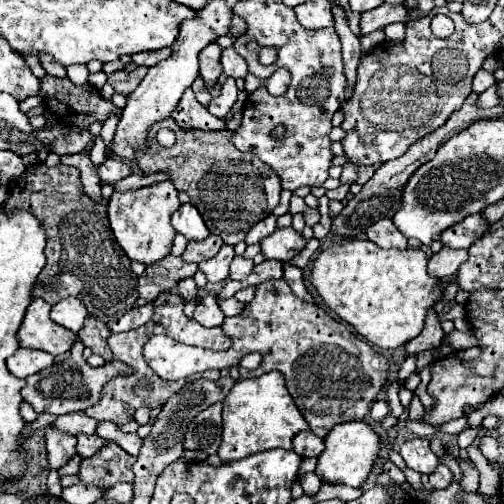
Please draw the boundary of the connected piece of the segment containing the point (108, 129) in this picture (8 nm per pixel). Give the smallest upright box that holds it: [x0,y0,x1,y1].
[100,114,120,157]

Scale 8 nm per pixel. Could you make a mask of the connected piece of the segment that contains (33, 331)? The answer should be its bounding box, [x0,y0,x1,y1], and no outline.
[18,298,76,356]

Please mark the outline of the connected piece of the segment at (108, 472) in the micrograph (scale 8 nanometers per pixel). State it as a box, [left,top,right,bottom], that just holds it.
[78,442,136,488]

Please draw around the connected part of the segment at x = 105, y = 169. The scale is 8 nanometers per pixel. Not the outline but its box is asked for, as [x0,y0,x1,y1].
[96,158,132,182]

